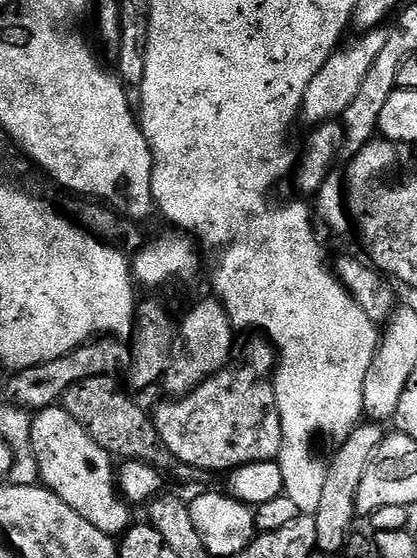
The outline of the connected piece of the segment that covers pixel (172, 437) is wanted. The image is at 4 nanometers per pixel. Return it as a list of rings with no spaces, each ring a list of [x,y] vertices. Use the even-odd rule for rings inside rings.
[[[255,337],[243,351],[243,356],[222,367],[216,375],[206,379],[199,387],[195,387],[182,397],[172,398],[171,403],[163,403],[154,409],[153,418],[160,441],[181,462],[200,467],[212,473],[224,471],[230,473],[236,467],[244,467],[250,463],[269,463],[278,460],[279,450],[283,444],[281,433],[281,417],[275,396],[273,372],[277,366],[277,352],[270,342],[263,337]]]

